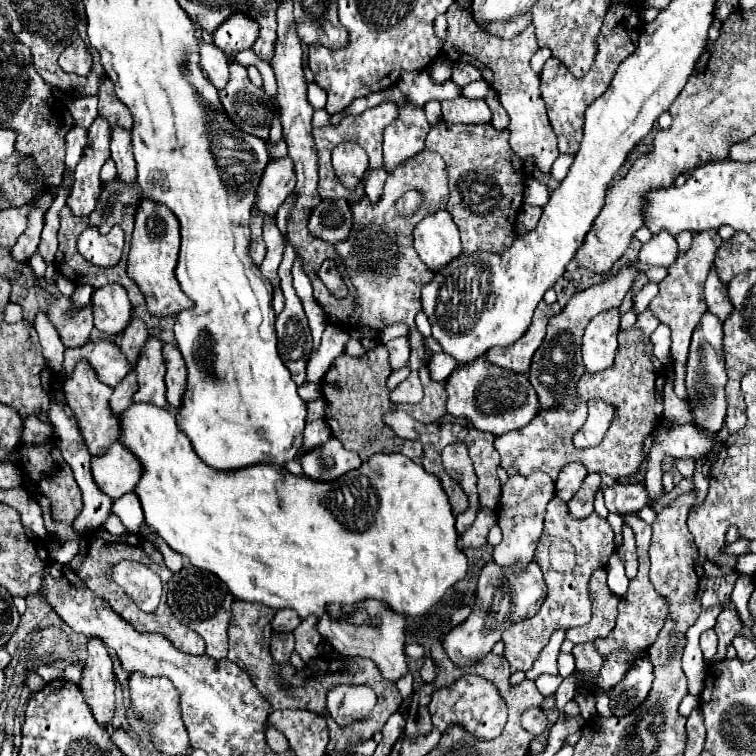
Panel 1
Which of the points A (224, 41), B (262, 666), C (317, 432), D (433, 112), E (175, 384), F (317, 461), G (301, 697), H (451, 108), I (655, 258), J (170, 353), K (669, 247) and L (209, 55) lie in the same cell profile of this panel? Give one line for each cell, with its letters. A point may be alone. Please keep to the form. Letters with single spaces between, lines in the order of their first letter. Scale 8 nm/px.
A
B G
C
D
E J
F
H
I K
L

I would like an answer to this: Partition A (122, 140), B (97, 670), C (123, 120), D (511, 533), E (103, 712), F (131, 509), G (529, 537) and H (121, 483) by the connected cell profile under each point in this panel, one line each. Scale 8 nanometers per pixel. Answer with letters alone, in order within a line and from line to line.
A
B E
C
D G
F
H

